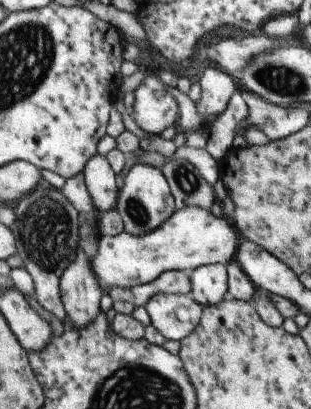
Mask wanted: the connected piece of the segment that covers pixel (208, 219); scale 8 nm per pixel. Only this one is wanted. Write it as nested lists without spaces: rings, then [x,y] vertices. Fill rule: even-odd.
[[[199,206],[178,208],[164,225],[142,238],[126,232],[100,236],[93,267],[104,291],[113,286],[134,288],[150,284],[168,271],[192,272],[204,265],[227,265],[236,260],[239,234],[238,227],[226,214],[216,216]]]

